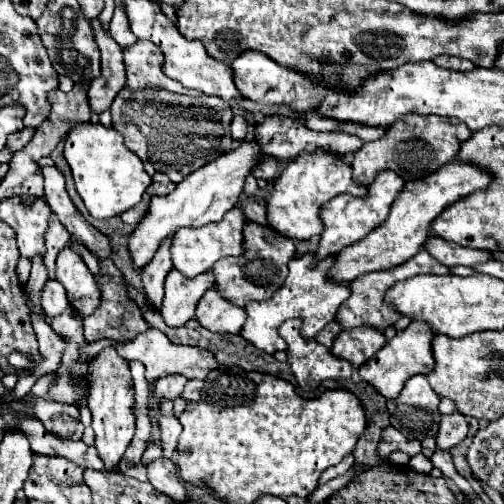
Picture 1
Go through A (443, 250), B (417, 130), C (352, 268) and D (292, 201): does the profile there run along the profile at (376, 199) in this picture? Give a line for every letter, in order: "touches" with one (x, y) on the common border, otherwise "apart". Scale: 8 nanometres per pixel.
A: apart
B: touches (386, 170)
C: touches (378, 226)
D: touches (335, 197)

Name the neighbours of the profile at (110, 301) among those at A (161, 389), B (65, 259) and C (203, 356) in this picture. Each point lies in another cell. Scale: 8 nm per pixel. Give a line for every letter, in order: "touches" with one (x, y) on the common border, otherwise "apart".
A: apart
B: touches (100, 300)
C: touches (119, 341)

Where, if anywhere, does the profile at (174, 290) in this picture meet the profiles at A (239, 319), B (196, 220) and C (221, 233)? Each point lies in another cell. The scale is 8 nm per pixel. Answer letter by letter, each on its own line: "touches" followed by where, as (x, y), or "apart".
A: touches (201, 297)
B: apart
C: touches (187, 275)

